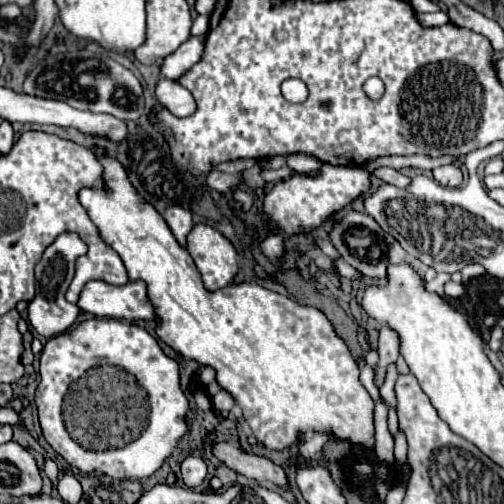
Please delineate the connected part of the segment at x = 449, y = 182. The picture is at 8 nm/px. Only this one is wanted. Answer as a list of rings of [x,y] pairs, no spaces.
[[[442,165],[434,169],[434,179],[444,187],[460,187],[462,185],[462,171],[456,165]]]

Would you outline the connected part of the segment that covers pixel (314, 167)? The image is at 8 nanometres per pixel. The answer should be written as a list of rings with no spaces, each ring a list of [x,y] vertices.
[[[302,153],[288,155],[288,167],[300,175],[314,175],[320,171],[322,165],[324,163],[320,159],[314,159],[312,155],[302,155]]]

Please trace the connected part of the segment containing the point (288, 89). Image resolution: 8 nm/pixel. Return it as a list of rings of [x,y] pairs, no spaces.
[[[298,78],[285,80],[281,85],[281,92],[290,103],[302,103],[308,97],[307,85]]]

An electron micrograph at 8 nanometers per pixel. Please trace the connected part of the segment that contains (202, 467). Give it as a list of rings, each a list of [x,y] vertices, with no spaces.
[[[186,457],[180,465],[180,471],[182,471],[182,481],[186,487],[198,487],[204,483],[206,475],[208,475],[208,465],[202,457]]]

